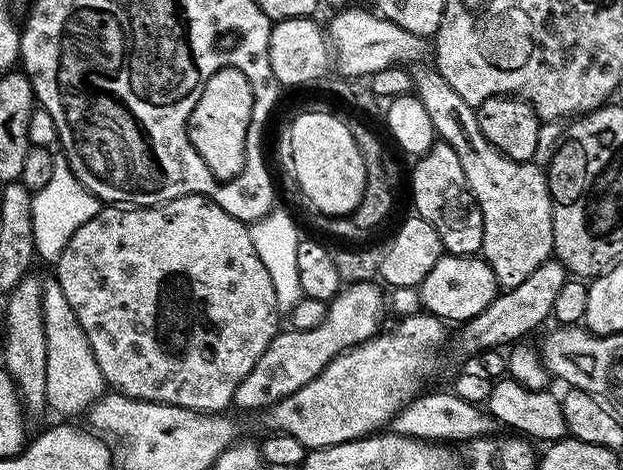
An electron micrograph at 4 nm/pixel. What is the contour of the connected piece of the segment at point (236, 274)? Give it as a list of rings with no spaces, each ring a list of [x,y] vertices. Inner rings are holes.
[[[205,194],[179,196],[175,200],[167,200],[154,206],[106,205],[70,236],[57,258],[55,269],[55,279],[62,288],[71,311],[75,312],[79,327],[87,336],[91,352],[94,353],[95,361],[99,364],[99,371],[105,377],[106,383],[116,393],[137,398],[140,402],[162,402],[168,406],[182,406],[188,410],[206,412],[224,411],[228,407],[225,405],[236,399],[239,384],[247,372],[255,366],[258,358],[279,333],[275,284],[271,284],[271,275],[267,273],[263,260],[259,260],[255,244],[251,244],[249,226],[231,216],[231,212],[219,208],[219,204],[215,204],[215,200]]]

